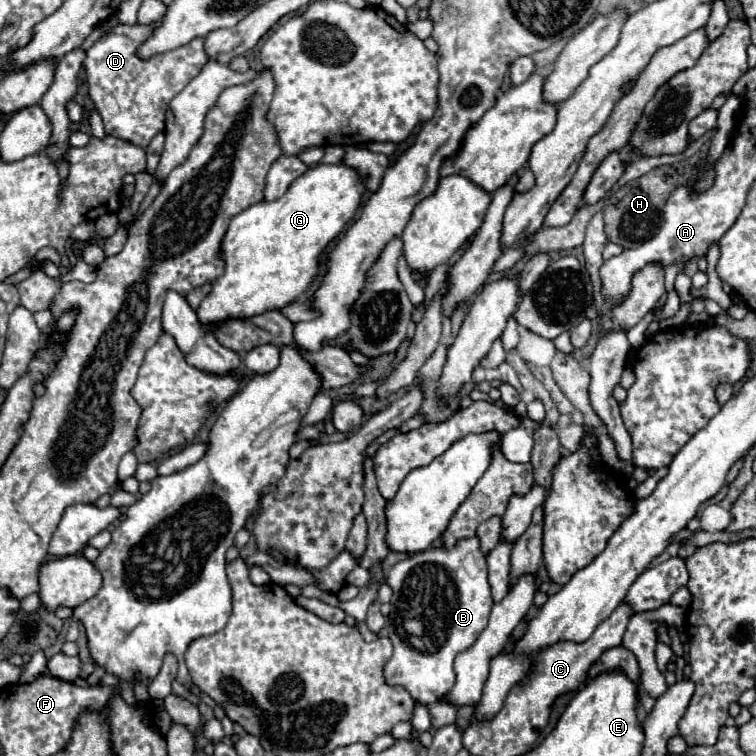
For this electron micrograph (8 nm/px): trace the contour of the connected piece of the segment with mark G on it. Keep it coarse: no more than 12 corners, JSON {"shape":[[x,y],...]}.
{"shape":[[318,164],[236,214],[200,324],[294,302],[366,184]]}

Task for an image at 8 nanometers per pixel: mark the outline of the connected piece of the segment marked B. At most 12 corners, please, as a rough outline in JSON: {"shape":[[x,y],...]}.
{"shape":[[480,540],[390,570],[388,684],[432,704],[494,604]]}

